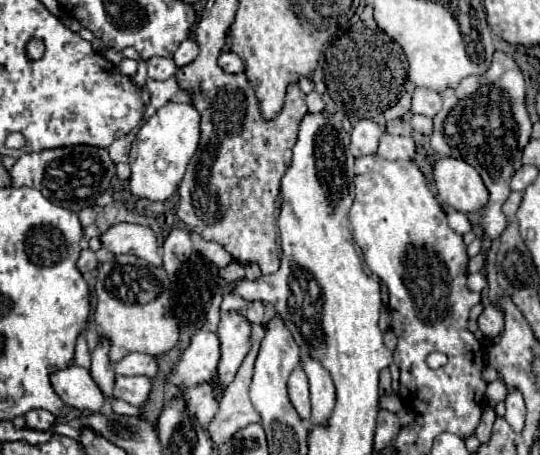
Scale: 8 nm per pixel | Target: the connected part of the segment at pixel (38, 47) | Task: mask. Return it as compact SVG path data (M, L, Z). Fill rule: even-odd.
M31 38L31 40L27 42L27 46L25 46L25 52L29 54L29 58L33 58L33 60L39 60L39 58L41 58L41 54L45 52L43 41Z

